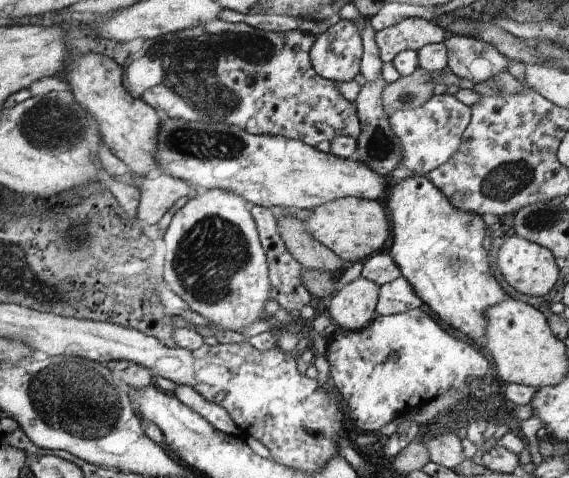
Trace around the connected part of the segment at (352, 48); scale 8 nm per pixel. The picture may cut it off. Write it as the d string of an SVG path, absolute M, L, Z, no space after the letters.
M352 20L337 22L328 32L317 37L311 50L315 69L324 78L344 82L361 74L364 43L361 28Z

